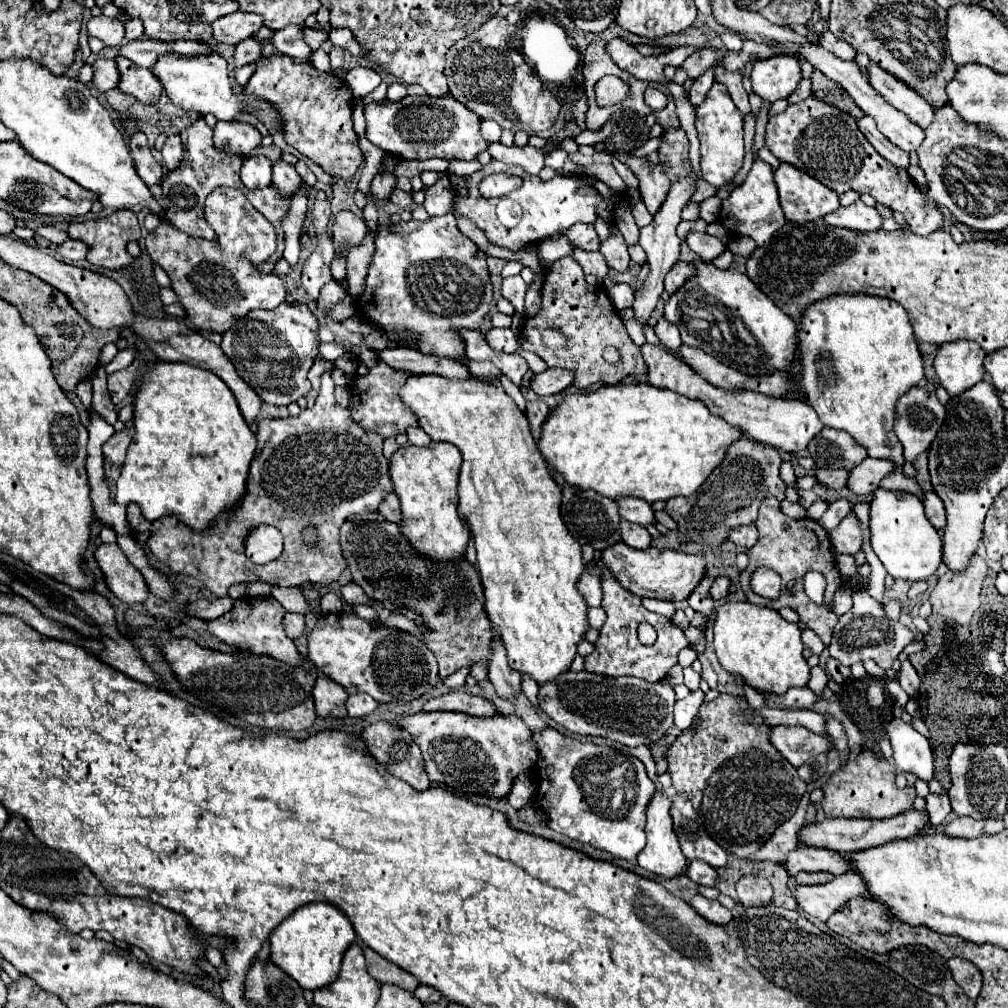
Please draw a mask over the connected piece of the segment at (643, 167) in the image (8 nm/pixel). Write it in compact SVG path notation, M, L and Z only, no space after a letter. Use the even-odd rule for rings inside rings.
M616 151L614 157L628 165L628 169L636 175L640 181L640 197L650 213L656 213L656 209L664 203L664 197L668 195L670 181L662 169L662 165L650 165L644 157L634 157L622 151ZM658 181L660 181L660 193L658 193Z

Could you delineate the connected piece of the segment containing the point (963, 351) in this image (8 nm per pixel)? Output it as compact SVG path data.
M954 341L950 345L940 345L934 359L940 385L950 397L964 393L984 379L984 359L986 351L976 345L976 341Z

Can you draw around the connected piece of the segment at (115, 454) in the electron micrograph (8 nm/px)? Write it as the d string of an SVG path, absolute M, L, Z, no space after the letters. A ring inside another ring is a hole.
M126 427L120 433L114 433L106 443L104 443L104 459L116 467L122 467L124 457L126 457L126 449L130 445L134 437L134 427Z

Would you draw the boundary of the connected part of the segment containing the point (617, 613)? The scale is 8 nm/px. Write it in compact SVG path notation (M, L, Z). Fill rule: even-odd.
M602 573L604 579L604 601L602 601L602 609L606 611L608 619L604 623L604 627L600 629L600 639L596 641L596 651L592 655L586 657L586 671L598 673L598 675L632 675L632 677L640 677L644 681L660 681L666 677L666 673L678 663L678 653L680 649L688 647L688 641L682 633L682 629L678 629L672 619L658 615L658 613L650 613L642 607L640 597L628 593L624 587L620 587L620 583L608 573ZM640 623L650 623L656 633L658 639L654 645L642 645L638 639L638 625Z

